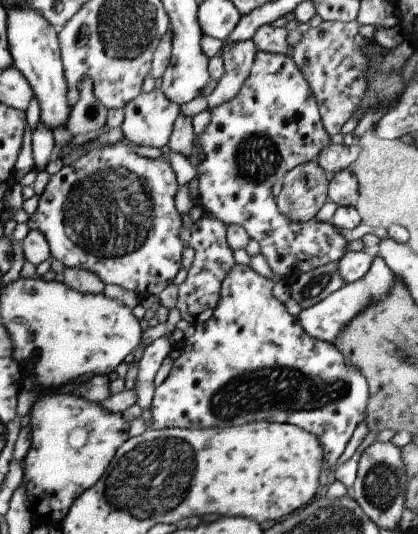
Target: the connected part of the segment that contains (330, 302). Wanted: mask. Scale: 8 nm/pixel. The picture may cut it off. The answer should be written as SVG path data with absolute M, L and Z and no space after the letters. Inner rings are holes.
M375 255L372 257L372 263L370 263L368 272L362 279L344 284L343 287L322 299L319 303L307 309L302 309L297 315L299 325L306 331L306 335L310 335L311 339L318 339L318 341L324 341L333 345L342 329L350 323L350 319L356 313L360 313L364 307L368 307L370 303L378 301L380 297L384 297L390 291L392 279L394 279L394 275L384 263L384 259Z

